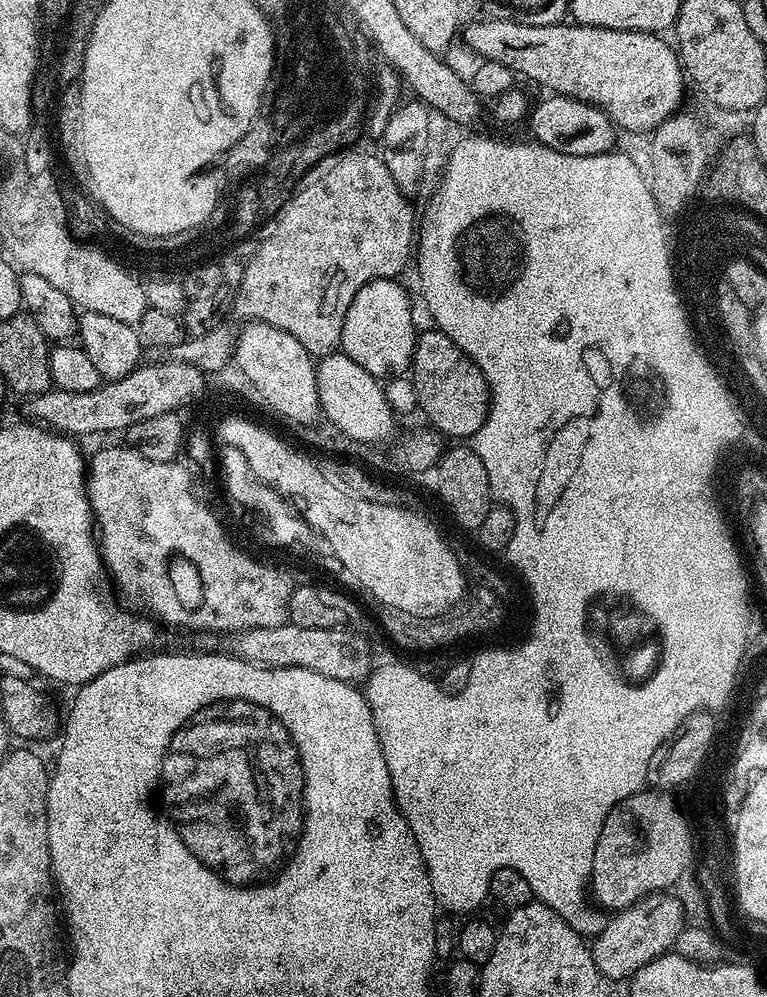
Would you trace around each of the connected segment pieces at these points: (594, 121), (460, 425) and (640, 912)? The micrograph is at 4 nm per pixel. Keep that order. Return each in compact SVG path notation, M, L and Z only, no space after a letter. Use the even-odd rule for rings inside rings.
M548 94L545 100L531 105L526 117L526 125L532 131L531 139L544 144L549 150L558 150L558 154L574 154L575 156L593 156L606 154L617 147L618 130L613 121L601 108L582 102L573 96Z
M439 330L421 331L416 337L416 349L412 355L410 379L416 391L419 411L429 420L437 433L470 438L482 430L482 422L488 417L488 383L472 361L451 338Z
M656 893L639 900L634 906L624 908L605 921L603 930L591 945L595 965L608 980L627 981L646 963L671 951L685 924L684 908L672 894Z

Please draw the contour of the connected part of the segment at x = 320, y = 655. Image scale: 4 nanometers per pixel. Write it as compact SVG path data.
M282 623L269 628L251 628L245 632L234 632L227 637L227 651L233 656L242 658L251 664L260 664L263 668L301 668L314 670L314 674L326 674L326 678L338 678L338 682L356 684L368 679L369 672L374 667L372 648L364 636L351 632L348 626L339 628L319 628L318 626L294 626Z

